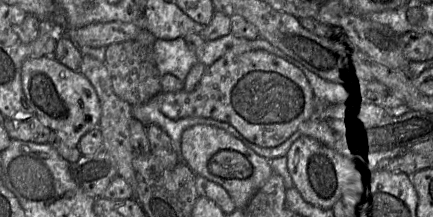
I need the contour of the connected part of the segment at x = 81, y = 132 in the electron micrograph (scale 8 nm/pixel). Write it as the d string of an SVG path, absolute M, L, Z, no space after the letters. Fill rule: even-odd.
M41 57L28 59L22 66L22 87L25 97L34 110L35 116L64 137L67 145L78 147L81 138L91 129L99 128L101 118L101 105L97 92L91 82L81 72L69 69L54 57Z

